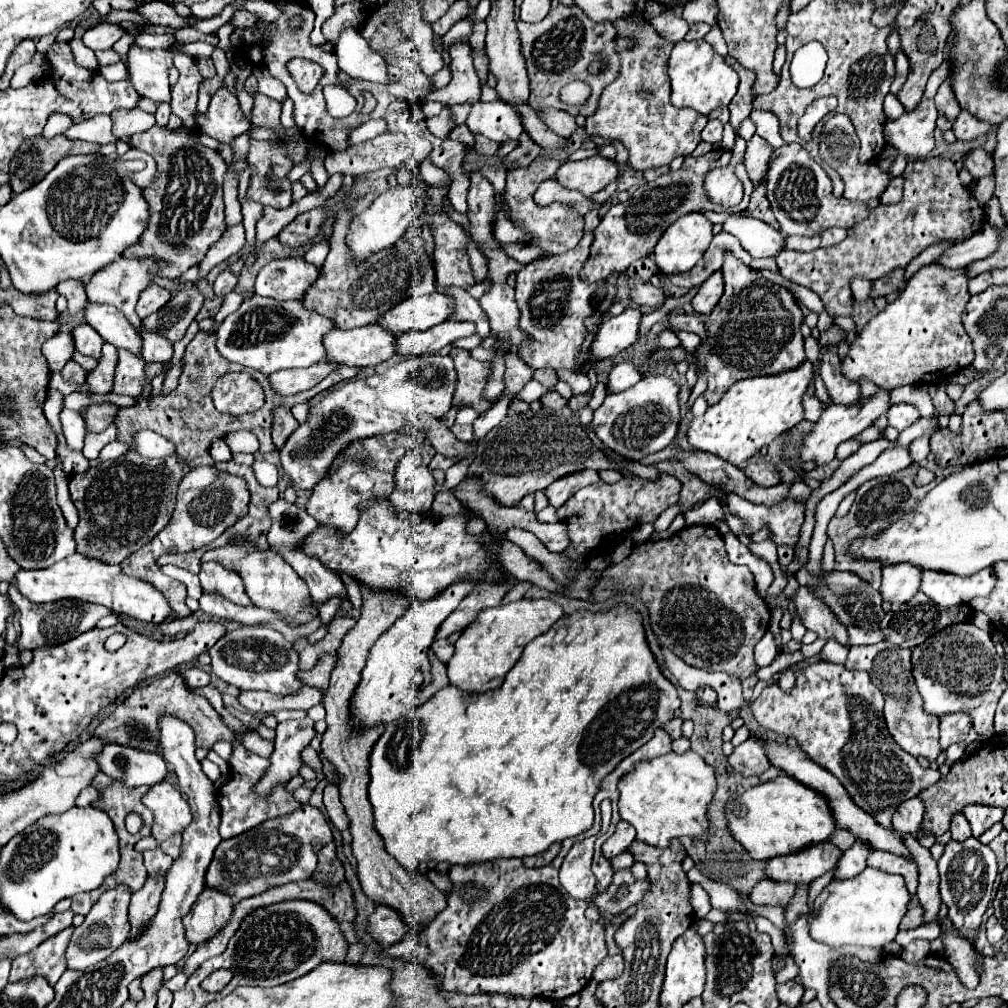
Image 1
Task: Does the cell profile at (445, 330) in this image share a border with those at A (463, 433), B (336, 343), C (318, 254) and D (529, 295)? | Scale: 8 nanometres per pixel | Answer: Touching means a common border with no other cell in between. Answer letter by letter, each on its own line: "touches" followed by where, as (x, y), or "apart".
A: apart
B: touches (396, 345)
C: apart
D: apart

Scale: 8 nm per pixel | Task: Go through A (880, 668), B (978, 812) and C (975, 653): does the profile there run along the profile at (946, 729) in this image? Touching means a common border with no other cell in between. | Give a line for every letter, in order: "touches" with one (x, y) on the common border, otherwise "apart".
A: touches (938, 734)
B: apart
C: touches (969, 716)

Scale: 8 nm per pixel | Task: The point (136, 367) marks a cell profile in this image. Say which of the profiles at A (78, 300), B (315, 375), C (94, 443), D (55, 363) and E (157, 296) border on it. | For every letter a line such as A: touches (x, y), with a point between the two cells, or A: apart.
A: apart
B: apart
C: apart
D: apart
E: apart

